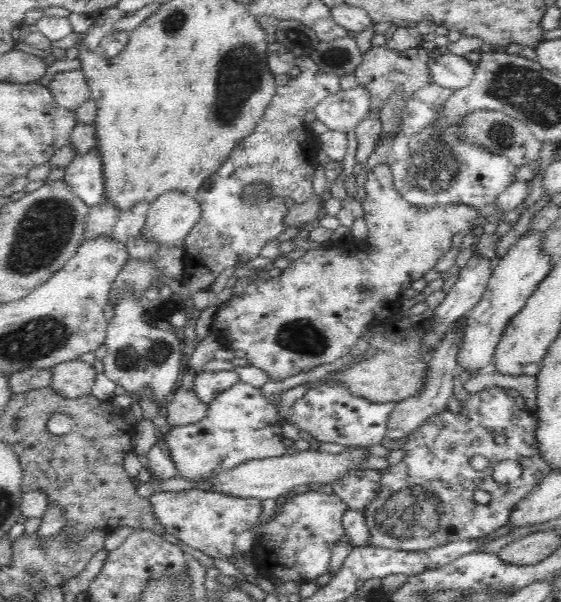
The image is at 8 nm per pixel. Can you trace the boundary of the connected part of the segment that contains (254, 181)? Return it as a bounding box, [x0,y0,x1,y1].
[157,57,341,321]

